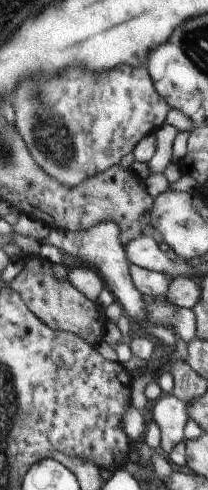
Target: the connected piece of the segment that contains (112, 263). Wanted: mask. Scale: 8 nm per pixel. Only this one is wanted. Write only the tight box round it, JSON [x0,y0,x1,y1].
[45,221,175,344]

